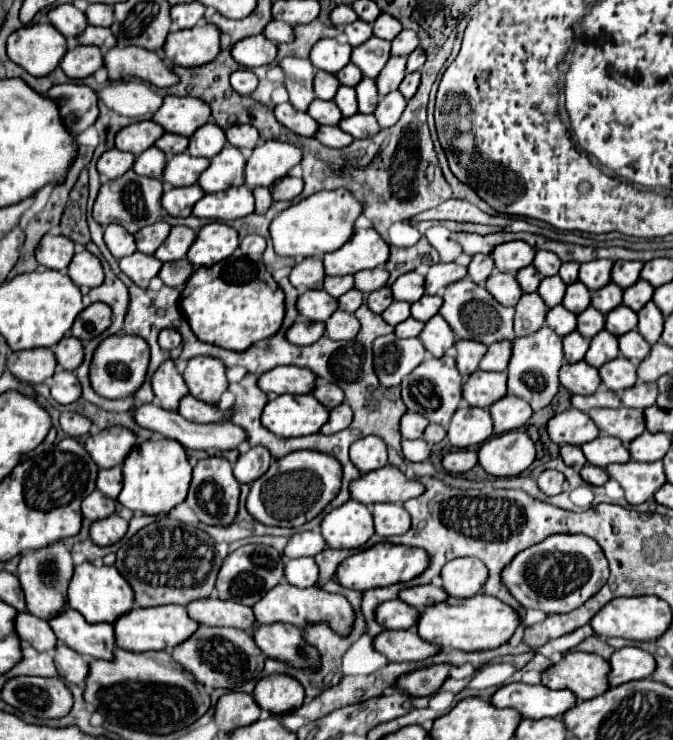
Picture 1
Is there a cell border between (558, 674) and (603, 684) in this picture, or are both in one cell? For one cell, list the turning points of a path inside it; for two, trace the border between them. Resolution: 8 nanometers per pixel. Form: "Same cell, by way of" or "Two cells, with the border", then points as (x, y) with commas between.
Same cell, by way of (582, 671)

